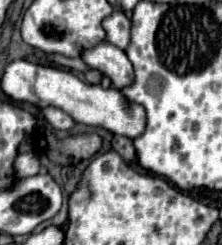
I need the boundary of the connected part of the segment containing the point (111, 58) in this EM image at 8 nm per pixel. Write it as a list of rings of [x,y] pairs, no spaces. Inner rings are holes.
[[[102,42],[92,50],[82,52],[82,60],[90,66],[100,70],[104,76],[108,76],[114,84],[114,88],[126,88],[134,84],[134,68],[132,62],[126,58],[126,52],[110,42]]]

